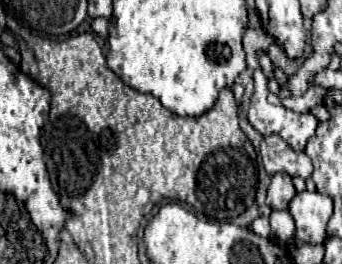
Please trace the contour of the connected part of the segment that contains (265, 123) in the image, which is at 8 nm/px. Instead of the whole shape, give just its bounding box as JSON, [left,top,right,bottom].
[251,68,319,152]

